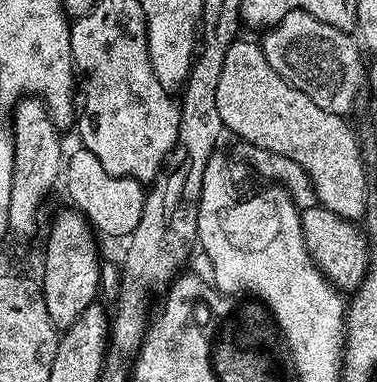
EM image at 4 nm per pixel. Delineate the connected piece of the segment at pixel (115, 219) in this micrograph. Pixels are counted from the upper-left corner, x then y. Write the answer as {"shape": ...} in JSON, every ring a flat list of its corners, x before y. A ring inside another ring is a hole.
{"shape":[[76,148,67,157,63,167,62,186,71,200,71,205,89,221,91,227,108,236,127,237,134,232,143,213,145,187,139,180,112,176,104,170,100,160,91,151]]}

